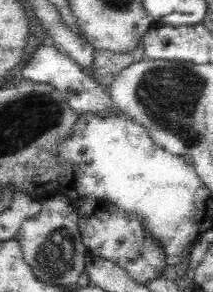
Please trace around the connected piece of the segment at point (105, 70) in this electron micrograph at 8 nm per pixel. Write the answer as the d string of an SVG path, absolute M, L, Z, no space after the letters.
M139 40L132 50L126 52L96 50L93 58L95 58L97 66L97 83L100 83L103 87L109 87L122 69L146 58L143 40Z

